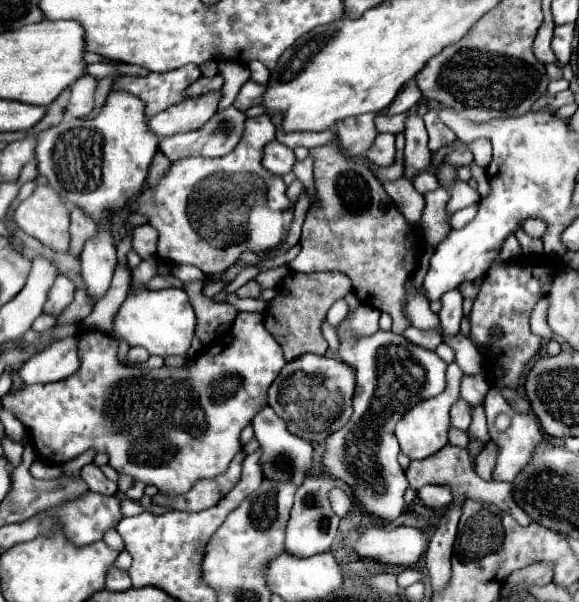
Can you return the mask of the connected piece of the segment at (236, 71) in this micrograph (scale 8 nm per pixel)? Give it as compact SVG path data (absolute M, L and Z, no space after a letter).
M220 62L218 70L220 70L222 78L224 78L222 96L220 96L220 102L218 102L218 112L220 112L220 110L228 108L234 102L240 86L246 80L250 80L250 70L246 66L242 66L242 64L236 64L236 62Z

